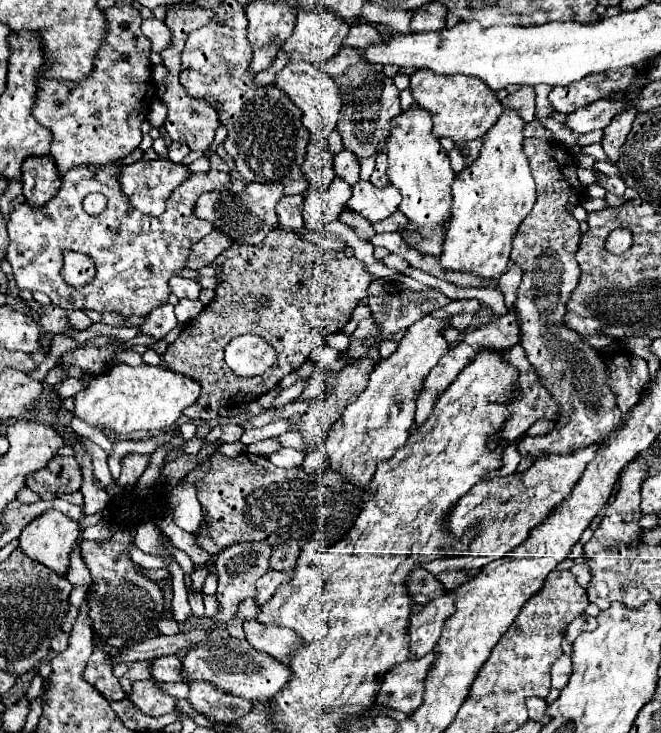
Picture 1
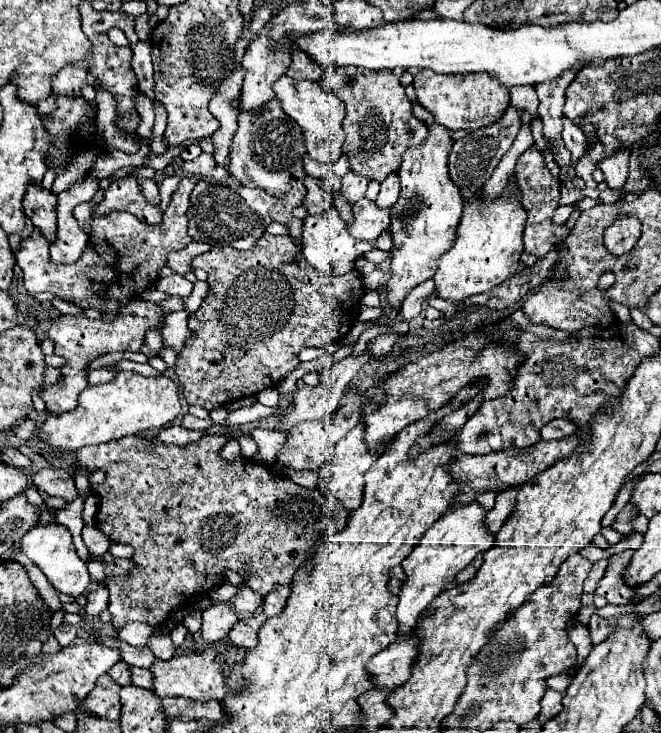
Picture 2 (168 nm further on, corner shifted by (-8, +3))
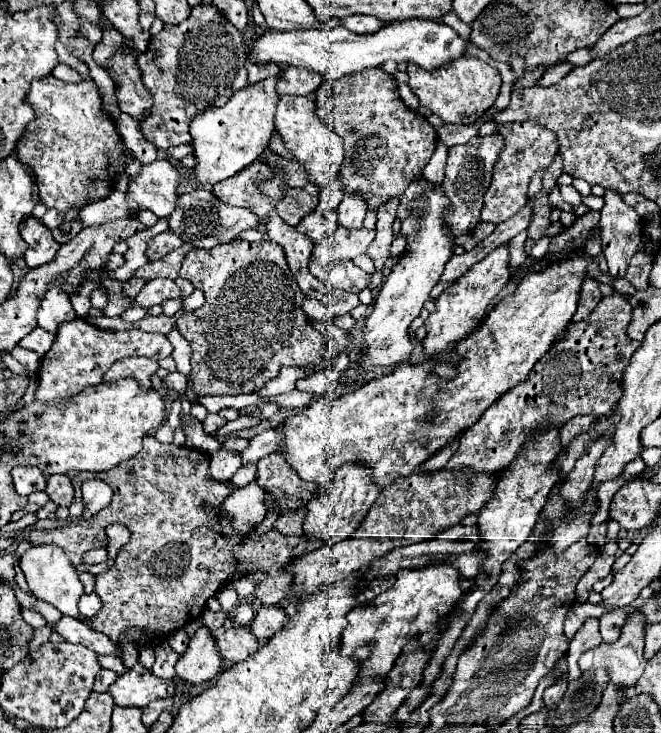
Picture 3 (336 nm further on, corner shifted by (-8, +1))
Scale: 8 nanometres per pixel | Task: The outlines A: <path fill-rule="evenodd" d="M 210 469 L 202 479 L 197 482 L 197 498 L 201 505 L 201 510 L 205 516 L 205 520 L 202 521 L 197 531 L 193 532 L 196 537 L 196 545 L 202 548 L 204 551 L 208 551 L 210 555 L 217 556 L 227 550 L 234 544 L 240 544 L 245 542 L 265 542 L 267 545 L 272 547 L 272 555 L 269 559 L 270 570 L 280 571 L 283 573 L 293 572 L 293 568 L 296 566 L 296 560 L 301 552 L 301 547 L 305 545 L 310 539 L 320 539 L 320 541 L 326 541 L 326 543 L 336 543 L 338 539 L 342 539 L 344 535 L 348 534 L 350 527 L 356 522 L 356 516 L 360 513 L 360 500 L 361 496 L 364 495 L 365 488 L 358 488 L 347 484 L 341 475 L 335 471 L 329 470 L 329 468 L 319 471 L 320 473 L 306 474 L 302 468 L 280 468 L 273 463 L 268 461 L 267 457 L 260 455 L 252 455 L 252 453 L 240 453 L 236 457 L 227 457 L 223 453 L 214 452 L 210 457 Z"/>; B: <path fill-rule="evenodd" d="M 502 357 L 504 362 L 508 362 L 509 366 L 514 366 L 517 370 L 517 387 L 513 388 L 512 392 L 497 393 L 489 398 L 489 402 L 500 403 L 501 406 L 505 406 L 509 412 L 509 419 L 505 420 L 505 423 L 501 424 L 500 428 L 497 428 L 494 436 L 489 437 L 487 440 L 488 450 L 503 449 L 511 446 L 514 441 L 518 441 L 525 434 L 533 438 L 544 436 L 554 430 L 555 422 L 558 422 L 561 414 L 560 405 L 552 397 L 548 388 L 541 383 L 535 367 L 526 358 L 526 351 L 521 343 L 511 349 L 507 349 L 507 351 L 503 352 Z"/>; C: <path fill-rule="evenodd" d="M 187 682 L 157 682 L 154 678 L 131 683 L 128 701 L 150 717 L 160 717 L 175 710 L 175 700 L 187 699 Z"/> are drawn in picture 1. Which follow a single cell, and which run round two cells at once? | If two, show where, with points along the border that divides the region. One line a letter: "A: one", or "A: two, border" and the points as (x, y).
A: one
B: two, border (555, 421), (539, 419), (526, 433)
C: two, border (157, 682), (156, 686), (160, 690), (175, 699)

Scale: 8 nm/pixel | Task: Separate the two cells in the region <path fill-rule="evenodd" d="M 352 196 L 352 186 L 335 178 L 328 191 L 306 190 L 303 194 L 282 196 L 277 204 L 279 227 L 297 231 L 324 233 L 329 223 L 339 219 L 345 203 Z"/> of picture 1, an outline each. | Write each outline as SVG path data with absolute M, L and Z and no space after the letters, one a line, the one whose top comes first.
M335 178L328 191L315 192L306 190L302 217L304 231L324 233L329 223L339 219L345 203L352 196L352 186L344 179Z
M304 194L282 196L277 204L277 220L279 227L292 230L292 232L304 231L304 218L302 210Z

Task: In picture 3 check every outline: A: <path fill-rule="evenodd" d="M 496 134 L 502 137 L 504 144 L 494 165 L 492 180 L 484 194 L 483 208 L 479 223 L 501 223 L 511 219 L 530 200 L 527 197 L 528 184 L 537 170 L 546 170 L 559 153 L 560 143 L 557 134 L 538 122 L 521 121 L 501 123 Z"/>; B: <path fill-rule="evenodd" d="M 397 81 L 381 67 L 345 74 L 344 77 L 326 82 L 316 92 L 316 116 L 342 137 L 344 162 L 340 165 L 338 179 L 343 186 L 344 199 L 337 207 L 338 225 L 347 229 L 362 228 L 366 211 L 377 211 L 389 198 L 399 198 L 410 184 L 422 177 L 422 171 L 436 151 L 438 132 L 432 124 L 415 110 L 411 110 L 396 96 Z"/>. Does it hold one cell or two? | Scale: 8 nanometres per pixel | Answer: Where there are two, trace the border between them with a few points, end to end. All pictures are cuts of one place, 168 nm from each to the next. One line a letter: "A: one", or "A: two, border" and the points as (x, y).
A: one
B: two, border (344, 193), (357, 193), (363, 199), (364, 206), (367, 209)

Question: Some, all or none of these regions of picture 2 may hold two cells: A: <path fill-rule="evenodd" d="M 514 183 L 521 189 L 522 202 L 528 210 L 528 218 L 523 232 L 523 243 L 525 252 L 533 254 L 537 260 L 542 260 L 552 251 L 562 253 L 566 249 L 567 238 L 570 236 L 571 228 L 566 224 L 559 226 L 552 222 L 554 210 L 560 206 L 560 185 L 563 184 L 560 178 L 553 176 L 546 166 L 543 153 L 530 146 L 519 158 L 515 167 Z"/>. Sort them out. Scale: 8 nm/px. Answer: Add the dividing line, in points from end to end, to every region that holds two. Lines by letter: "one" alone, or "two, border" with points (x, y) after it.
A: one

